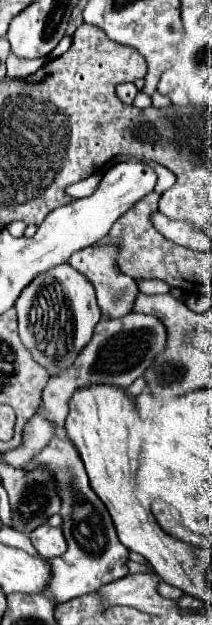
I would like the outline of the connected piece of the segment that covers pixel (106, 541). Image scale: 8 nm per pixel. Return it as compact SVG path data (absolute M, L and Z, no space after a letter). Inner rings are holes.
M55 435L41 453L29 461L23 471L35 471L37 467L43 467L51 471L57 493L61 495L61 513L63 513L63 525L67 525L67 553L63 557L51 559L53 577L47 587L47 595L51 595L57 603L75 599L79 595L87 595L97 591L101 585L113 583L129 573L127 559L129 551L119 543L117 533L113 529L113 523L109 519L109 511L105 511L101 499L93 495L93 489L89 485L85 467L81 463L81 457L77 455L77 449L73 449L73 443L67 437Z

